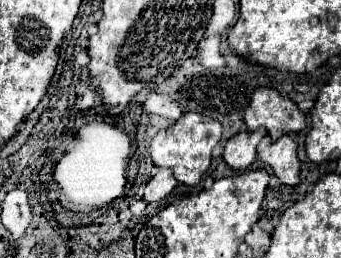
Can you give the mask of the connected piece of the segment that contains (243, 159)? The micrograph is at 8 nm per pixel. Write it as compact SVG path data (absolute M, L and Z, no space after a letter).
M264 129L258 131L244 131L228 139L224 147L224 161L232 169L246 169L256 159L256 145L266 135Z

